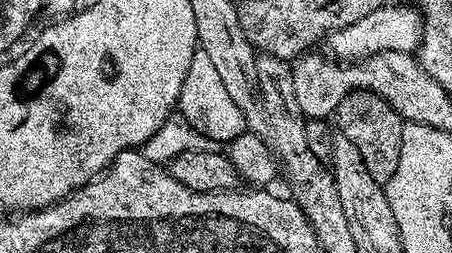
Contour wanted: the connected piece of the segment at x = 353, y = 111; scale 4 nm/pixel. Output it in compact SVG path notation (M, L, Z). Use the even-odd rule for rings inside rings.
M360 89L357 93L346 95L346 99L338 103L334 125L339 136L350 139L350 143L358 147L366 163L366 171L370 171L370 175L378 184L387 186L394 171L398 171L398 158L402 156L402 131L406 127L406 122L398 115L398 111L394 111L394 107L390 107L390 103L377 93Z

